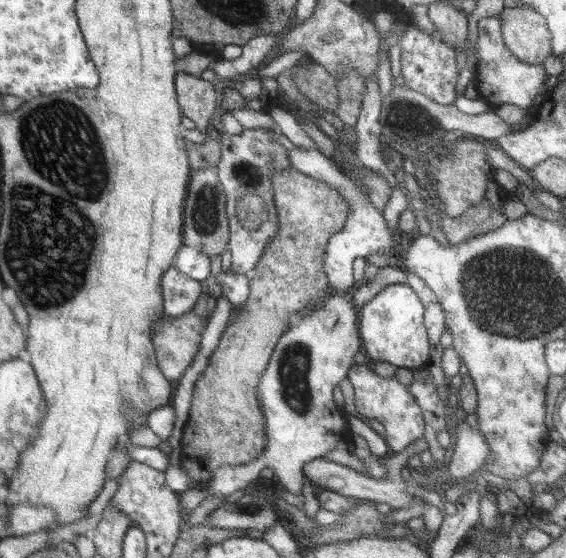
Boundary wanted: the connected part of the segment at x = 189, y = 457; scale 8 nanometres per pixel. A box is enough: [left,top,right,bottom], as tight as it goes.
[180,166,351,489]

